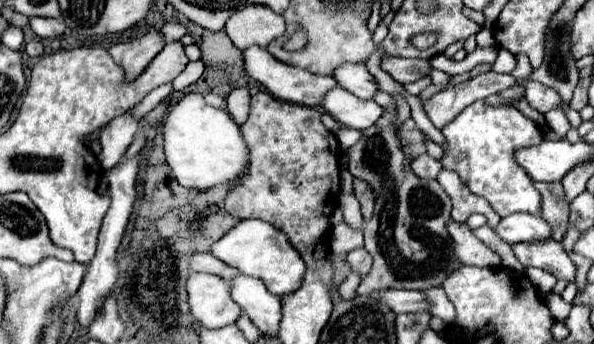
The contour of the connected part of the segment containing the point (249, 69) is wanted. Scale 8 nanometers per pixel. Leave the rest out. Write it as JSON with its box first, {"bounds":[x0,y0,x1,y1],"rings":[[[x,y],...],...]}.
{"bounds":[243,47,337,107],"rings":[[[247,47],[247,51],[243,51],[243,67],[245,67],[245,73],[247,73],[249,79],[253,79],[255,83],[259,83],[263,89],[267,89],[277,99],[283,99],[283,101],[289,101],[289,103],[307,105],[307,107],[317,107],[319,99],[323,97],[323,93],[329,91],[329,89],[333,89],[337,85],[335,79],[331,79],[331,77],[311,75],[309,71],[303,71],[299,67],[291,67],[291,65],[279,63],[263,47]]]}

